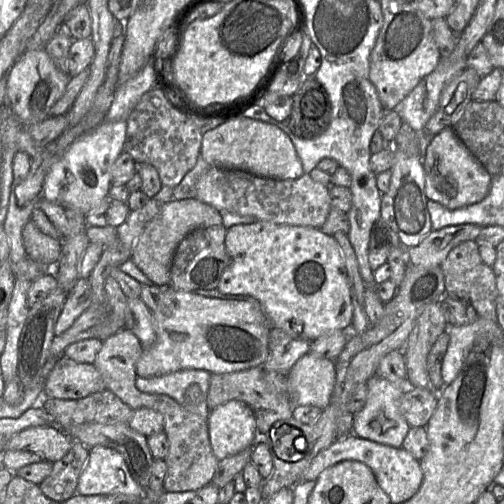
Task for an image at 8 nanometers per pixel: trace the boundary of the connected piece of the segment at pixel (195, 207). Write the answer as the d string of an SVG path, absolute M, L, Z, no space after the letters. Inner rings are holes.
M197 198L172 199L165 203L161 211L145 226L132 250L131 259L148 277L152 284L167 287L174 253L179 243L191 231L215 225L222 225L223 219L215 207Z

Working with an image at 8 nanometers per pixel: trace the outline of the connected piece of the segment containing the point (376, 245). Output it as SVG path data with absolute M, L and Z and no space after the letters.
M382 219L377 220L370 231L368 263L372 271L386 263L390 251L401 246L397 234Z

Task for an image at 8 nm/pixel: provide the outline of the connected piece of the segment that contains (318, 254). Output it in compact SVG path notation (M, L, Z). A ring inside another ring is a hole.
M258 220L255 223L236 224L230 227L226 233L225 245L227 253L230 257L230 263L225 268L218 284L218 290L221 293L248 295L258 300L264 309L272 327L279 328L296 339L306 339L312 342L315 339L333 331L349 331L351 329L353 306L345 261L340 247L332 235L326 235L318 228L289 226L276 224L270 221Z

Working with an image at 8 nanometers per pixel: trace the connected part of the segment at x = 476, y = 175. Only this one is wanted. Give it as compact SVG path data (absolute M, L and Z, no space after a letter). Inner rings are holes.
M448 127L430 139L422 158L425 194L449 210L459 209L483 200L489 193L492 176Z

